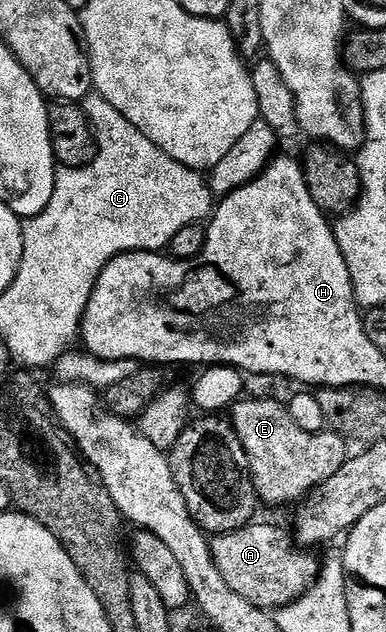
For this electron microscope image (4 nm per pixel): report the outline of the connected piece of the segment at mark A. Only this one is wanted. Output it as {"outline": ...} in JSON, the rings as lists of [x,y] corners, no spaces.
{"outline":[[[255,521],[247,527],[214,535],[210,539],[210,552],[232,593],[240,593],[244,601],[252,601],[261,611],[273,612],[288,606],[318,579],[319,556],[297,546],[291,532],[274,523]]]}

